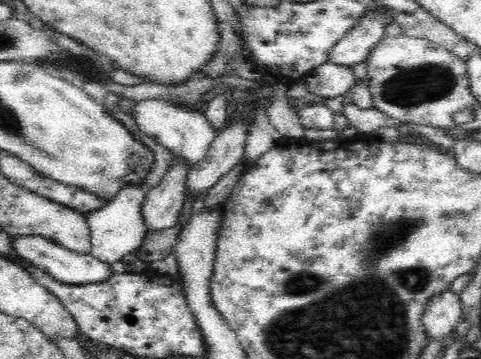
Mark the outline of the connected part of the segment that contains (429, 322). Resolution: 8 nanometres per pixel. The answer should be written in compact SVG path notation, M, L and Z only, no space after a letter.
M450 288L432 296L426 304L422 318L429 341L441 341L451 336L454 326L462 319L461 309L459 295Z

